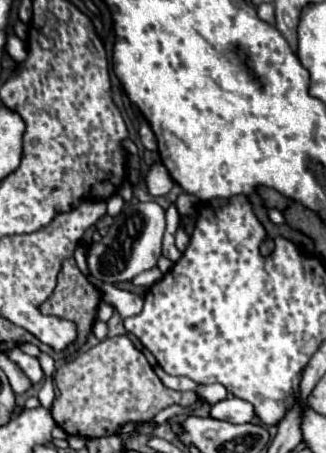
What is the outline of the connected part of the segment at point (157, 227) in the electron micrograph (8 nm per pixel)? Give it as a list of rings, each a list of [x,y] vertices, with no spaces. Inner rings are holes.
[[[137,198],[129,200],[121,214],[113,218],[113,224],[103,236],[101,244],[93,244],[87,252],[91,276],[103,282],[119,282],[157,268],[165,226],[165,210],[157,202],[139,202]]]

